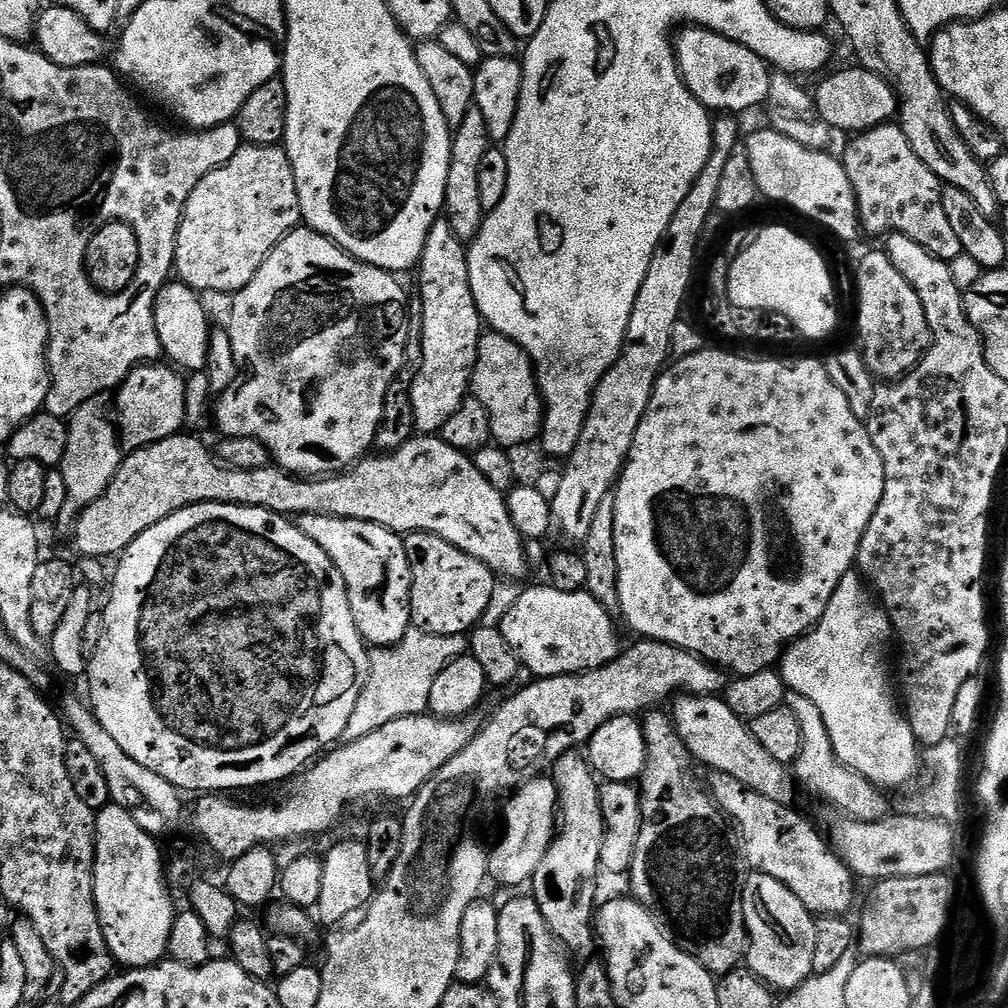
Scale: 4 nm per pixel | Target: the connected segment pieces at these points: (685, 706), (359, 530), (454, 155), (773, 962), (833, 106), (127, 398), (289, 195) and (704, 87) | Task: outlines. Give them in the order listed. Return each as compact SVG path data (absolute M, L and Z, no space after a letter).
M680 694L675 697L672 706L670 715L673 724L676 726L676 733L682 738L686 750L691 754L697 765L705 764L708 770L712 772L720 772L723 776L730 778L738 778L738 782L742 782L742 786L746 786L779 804L791 805L793 803L792 799L796 796L796 790L798 791L798 784L793 773L789 771L785 764L778 762L778 758L772 757L763 748L762 742L758 742L758 738L754 738L751 727L745 721L740 720L738 714L734 714L734 710L730 710L730 706L726 706L723 698L720 696Z
M305 512L295 517L294 523L302 530L302 534L306 534L311 540L318 542L322 550L326 550L326 554L342 574L348 587L350 610L365 641L377 648L389 648L391 644L398 643L408 633L412 623L412 571L403 539L390 529L378 526L369 520Z
M475 106L466 110L466 118L455 125L452 134L452 153L450 154L450 174L446 178L446 198L443 215L450 222L454 234L465 242L471 242L480 232L486 215L478 191L478 166L482 157L488 153L490 141L486 130L486 118L482 118L482 110Z
M752 872L745 879L744 917L749 943L747 967L769 988L791 990L813 975L816 920L792 891L778 882L778 878Z
M859 66L844 68L833 76L828 76L814 88L818 114L837 132L859 134L889 123L897 115L898 101L896 92L878 74Z
M145 362L137 366L115 389L114 423L120 437L120 447L128 452L136 452L154 442L162 442L177 435L185 427L185 414L185 377L167 363Z
M245 143L230 162L206 174L194 186L178 226L175 279L201 294L240 292L301 220L288 153L280 146Z
M688 26L675 37L680 77L704 107L720 114L741 114L767 101L774 72L757 49L747 48L709 28Z

